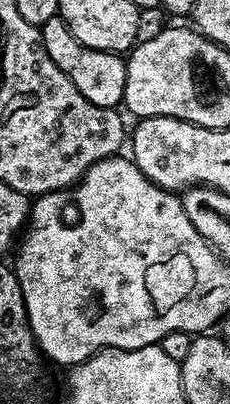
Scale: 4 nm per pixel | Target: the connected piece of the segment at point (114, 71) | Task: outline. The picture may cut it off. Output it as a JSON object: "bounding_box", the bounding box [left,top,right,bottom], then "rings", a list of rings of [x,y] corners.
{"bounding_box":[39,16,126,107],"rings":[[[59,16],[47,20],[47,24],[39,27],[43,48],[47,48],[47,56],[59,64],[59,68],[91,100],[96,106],[116,107],[125,96],[125,64],[126,59],[120,53],[111,50],[92,50],[82,42],[77,42],[75,36],[65,27],[65,21]]]}

